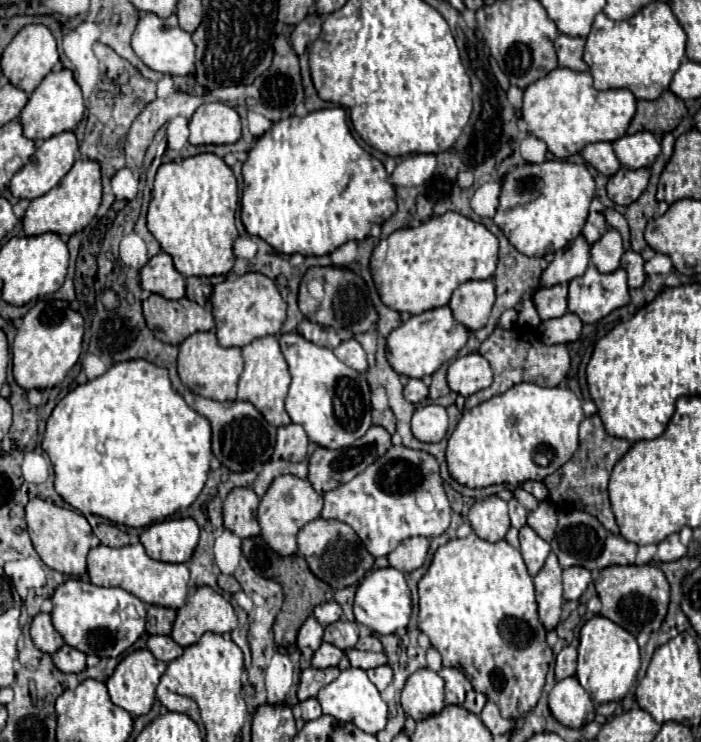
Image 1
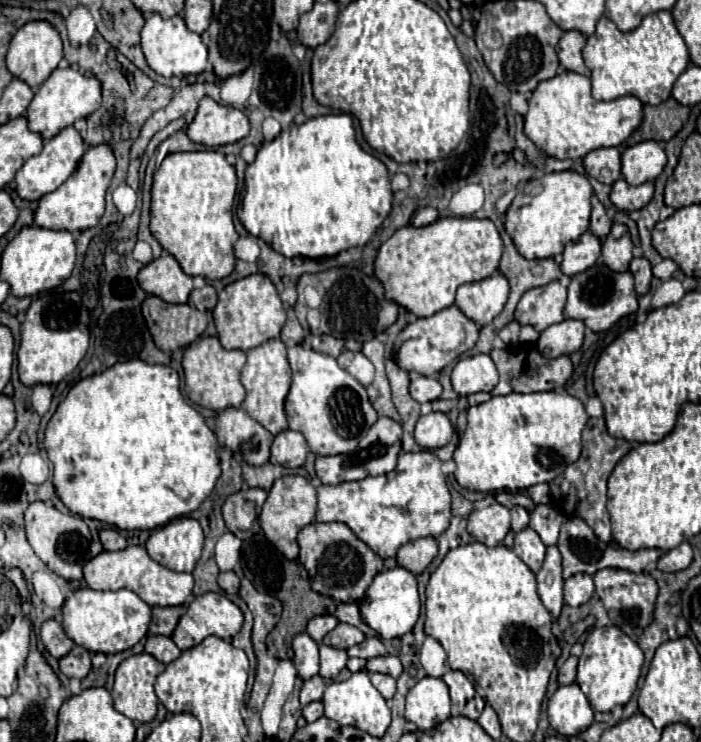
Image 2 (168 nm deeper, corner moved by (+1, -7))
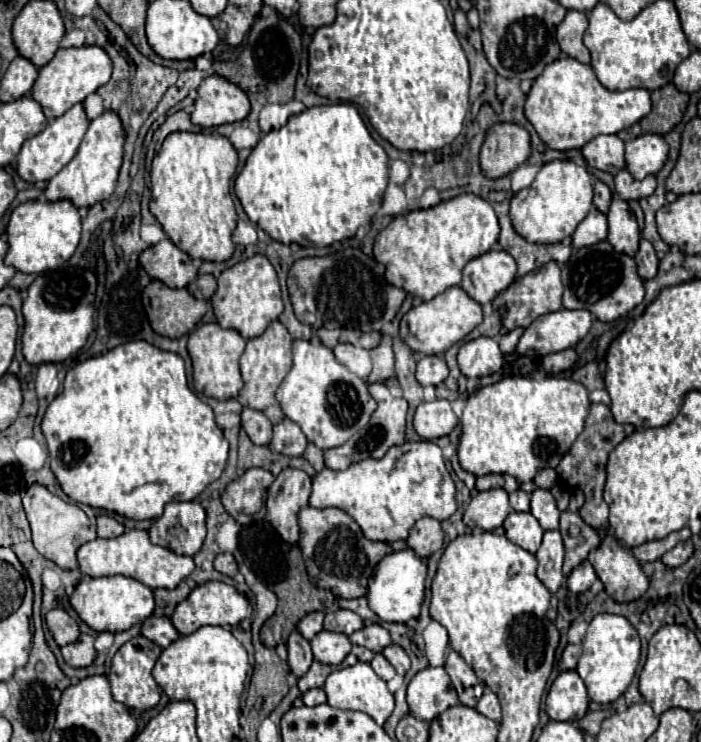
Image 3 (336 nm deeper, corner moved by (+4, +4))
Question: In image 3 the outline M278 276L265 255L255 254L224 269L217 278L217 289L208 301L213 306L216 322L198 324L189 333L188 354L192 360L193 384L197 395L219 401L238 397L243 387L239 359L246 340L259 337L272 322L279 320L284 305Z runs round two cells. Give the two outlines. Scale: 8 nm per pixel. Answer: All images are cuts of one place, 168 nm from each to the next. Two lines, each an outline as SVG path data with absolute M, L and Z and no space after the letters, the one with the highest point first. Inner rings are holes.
M255 254L246 260L235 263L228 269L224 269L221 275L217 278L217 289L208 301L209 305L213 306L213 312L217 319L217 323L224 329L236 329L244 340L251 339L251 337L259 337L267 329L272 322L279 320L284 305L280 293L280 285L278 283L278 276L273 265L266 258L265 255Z
M219 323L198 324L197 328L189 333L188 354L192 360L193 384L192 388L197 395L213 397L219 401L238 397L243 387L243 377L239 368L239 359L244 353L246 340L236 332L236 329L224 329Z

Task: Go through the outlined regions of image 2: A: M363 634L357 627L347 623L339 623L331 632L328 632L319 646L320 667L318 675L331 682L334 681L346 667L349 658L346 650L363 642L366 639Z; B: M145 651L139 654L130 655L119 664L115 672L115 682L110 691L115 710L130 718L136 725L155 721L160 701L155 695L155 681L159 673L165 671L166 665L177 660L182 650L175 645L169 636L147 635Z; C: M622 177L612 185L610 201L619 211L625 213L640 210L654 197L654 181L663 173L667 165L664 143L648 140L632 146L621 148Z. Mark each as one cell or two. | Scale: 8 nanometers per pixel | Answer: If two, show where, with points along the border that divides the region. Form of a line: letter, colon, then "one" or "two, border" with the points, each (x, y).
A: two, border (321, 643), (333, 647), (345, 651)
B: two, border (144, 651), (150, 653), (165, 665)
C: two, border (622, 177), (629, 183), (634, 184), (649, 180), (653, 181)

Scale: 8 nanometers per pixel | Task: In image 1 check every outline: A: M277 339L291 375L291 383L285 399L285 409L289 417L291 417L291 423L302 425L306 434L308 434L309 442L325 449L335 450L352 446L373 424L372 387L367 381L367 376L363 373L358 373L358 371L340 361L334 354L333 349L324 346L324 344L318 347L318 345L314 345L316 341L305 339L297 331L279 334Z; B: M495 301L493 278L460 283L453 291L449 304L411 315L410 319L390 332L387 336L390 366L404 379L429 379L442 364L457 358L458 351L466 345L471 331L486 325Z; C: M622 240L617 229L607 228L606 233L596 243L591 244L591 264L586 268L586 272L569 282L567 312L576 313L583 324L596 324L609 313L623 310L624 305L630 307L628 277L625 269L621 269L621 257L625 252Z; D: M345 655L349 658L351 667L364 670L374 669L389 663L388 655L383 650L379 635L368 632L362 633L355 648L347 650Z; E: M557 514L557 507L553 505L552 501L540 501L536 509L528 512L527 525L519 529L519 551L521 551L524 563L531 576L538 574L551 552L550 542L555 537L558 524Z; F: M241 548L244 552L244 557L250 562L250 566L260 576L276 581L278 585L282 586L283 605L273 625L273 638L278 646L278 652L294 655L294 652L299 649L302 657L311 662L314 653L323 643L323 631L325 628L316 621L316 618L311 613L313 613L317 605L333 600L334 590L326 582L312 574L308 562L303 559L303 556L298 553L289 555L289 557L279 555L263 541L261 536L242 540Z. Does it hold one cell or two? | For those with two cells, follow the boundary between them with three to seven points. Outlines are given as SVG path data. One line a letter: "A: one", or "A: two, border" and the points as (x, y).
A: one
B: two, border (449, 304), (452, 315), (470, 331)
C: two, border (591, 264), (601, 272), (610, 272), (620, 268)
D: two, border (355, 648), (372, 651), (382, 650)
E: two, border (527, 525), (538, 534), (549, 542)
F: two, border (311, 614), (297, 630), (297, 648)

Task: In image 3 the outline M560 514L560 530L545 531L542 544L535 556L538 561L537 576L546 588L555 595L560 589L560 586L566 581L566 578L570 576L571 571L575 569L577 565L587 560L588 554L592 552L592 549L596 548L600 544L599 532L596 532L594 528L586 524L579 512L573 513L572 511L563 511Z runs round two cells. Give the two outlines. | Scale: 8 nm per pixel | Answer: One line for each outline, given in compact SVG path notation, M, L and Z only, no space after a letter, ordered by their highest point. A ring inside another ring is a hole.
M563 512L560 514L559 531L565 548L563 575L567 578L577 565L587 560L592 549L600 544L600 537L599 532L582 520L579 512Z
M558 529L545 531L542 544L540 544L535 556L538 561L538 579L555 595L560 586L566 581L563 575L565 548L562 534Z

